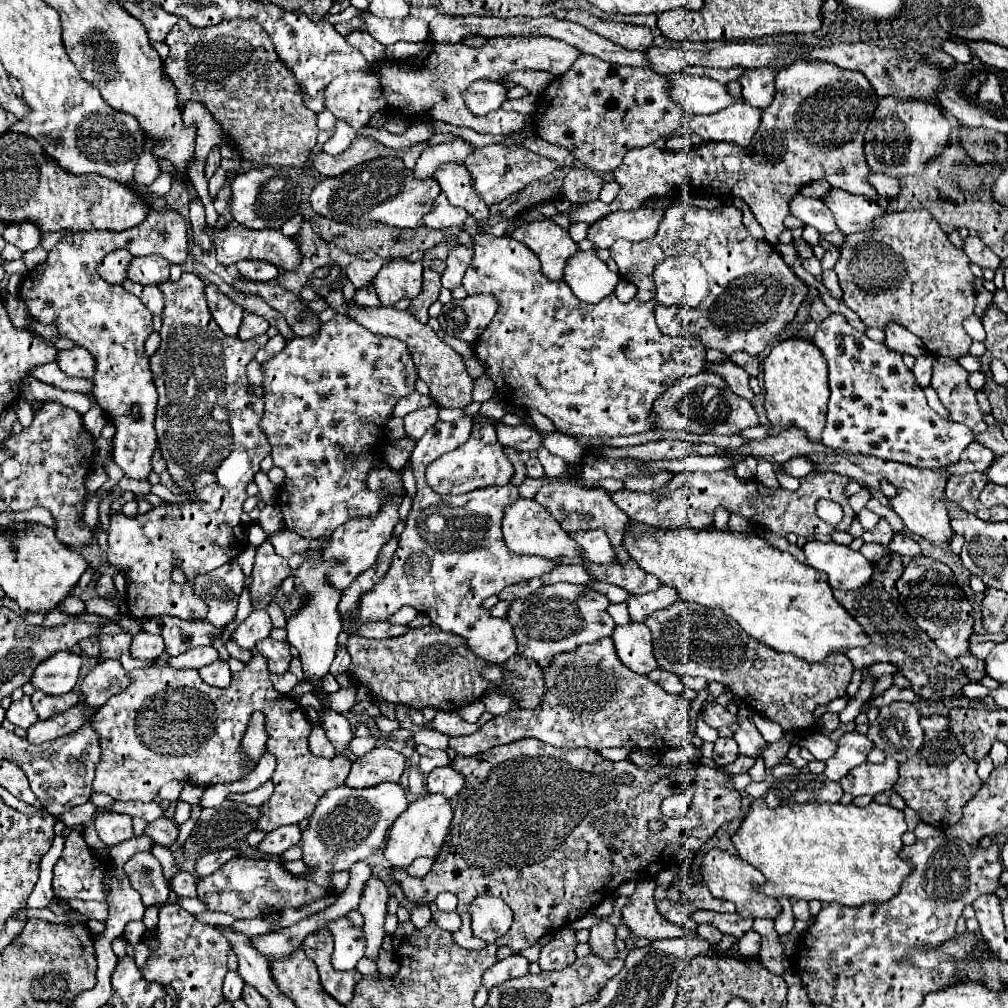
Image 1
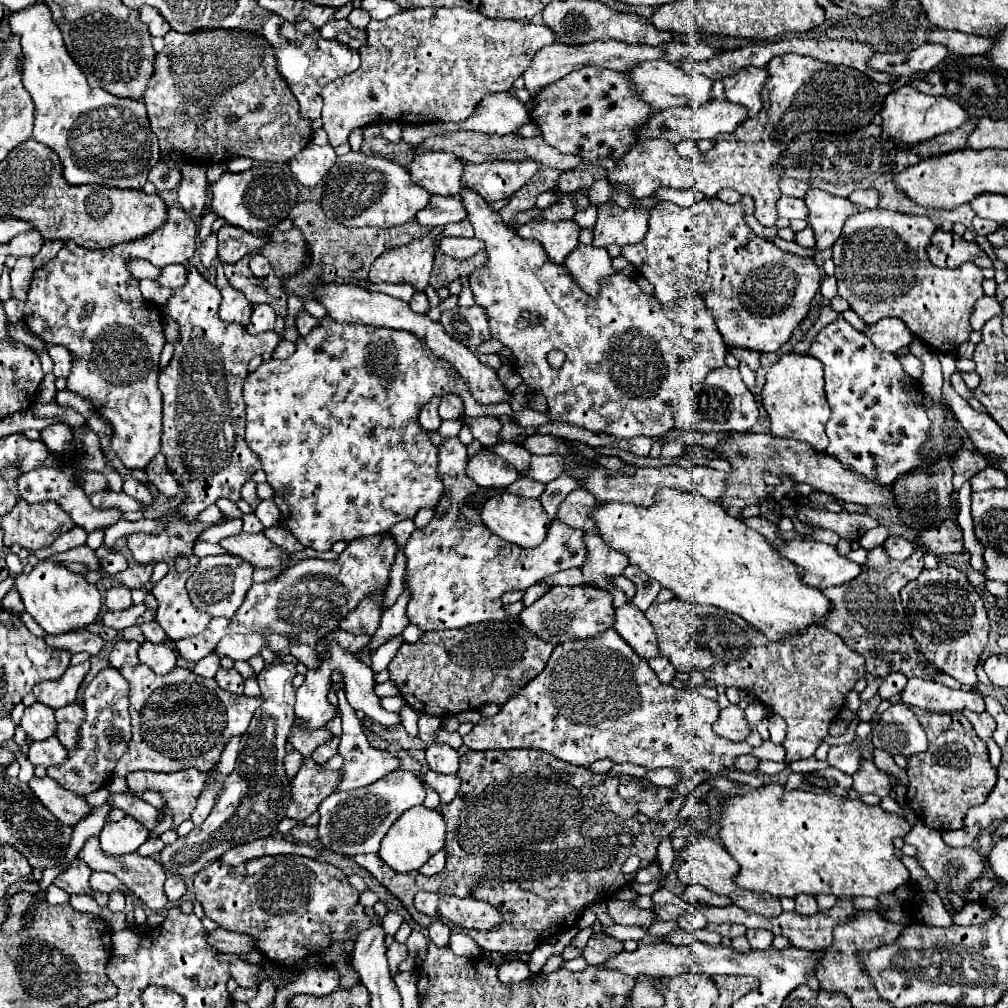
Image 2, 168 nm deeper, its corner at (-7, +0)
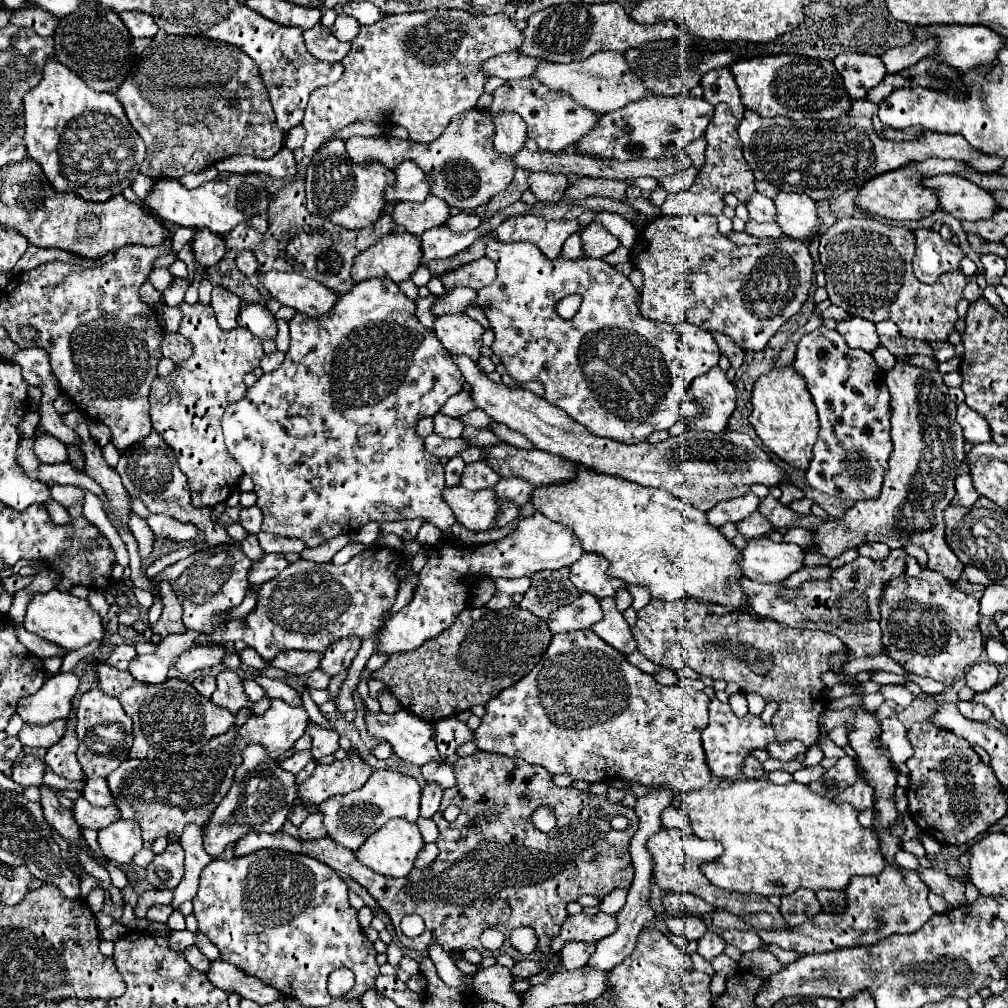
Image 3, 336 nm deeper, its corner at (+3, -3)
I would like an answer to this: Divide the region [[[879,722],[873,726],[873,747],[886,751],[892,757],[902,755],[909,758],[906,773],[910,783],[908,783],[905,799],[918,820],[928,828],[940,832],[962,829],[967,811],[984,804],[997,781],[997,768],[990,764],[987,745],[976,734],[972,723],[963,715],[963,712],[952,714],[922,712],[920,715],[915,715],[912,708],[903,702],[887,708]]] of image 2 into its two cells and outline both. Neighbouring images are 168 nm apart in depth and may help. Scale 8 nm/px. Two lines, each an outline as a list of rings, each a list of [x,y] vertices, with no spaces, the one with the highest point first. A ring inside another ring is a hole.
[[[898,702],[887,708],[881,715],[881,719],[877,725],[873,726],[873,744],[876,749],[882,749],[896,757],[902,755],[907,758],[917,754],[925,754],[929,744],[926,733],[920,725],[919,715],[915,715],[912,708],[903,702]]]
[[[922,712],[919,722],[929,747],[925,754],[909,758],[907,805],[928,828],[940,832],[960,830],[964,827],[967,811],[984,804],[996,786],[997,768],[990,764],[986,743],[976,734],[963,712]]]

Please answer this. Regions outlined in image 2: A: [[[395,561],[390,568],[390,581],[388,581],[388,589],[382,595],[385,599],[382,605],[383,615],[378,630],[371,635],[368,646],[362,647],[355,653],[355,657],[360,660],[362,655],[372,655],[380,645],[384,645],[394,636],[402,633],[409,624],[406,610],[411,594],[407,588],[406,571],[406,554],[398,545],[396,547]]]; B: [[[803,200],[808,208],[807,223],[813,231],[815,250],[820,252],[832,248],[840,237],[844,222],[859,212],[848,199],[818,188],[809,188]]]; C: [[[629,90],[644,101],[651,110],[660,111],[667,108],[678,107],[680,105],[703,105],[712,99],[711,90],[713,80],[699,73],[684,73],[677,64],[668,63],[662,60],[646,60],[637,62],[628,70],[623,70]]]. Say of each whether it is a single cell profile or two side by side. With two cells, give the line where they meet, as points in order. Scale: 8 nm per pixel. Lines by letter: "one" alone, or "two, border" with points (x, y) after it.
A: two, border (404, 575), (402, 577), (403, 589), (401, 593), (383, 612)
B: one
C: one

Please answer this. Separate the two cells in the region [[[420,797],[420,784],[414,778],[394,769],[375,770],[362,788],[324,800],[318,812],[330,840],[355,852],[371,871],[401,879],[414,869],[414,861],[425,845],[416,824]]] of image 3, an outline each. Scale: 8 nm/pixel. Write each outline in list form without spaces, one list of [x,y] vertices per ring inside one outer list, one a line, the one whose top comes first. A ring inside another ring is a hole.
[[[394,769],[375,770],[362,788],[324,800],[318,806],[318,812],[322,815],[327,837],[356,853],[366,838],[384,827],[388,820],[399,818],[416,823],[420,797],[420,784],[414,778]]]
[[[391,819],[384,824],[374,835],[366,838],[361,848],[356,850],[356,857],[371,871],[378,872],[379,875],[391,876],[394,879],[401,879],[408,876],[414,869],[414,861],[424,847],[425,842],[416,823],[410,823],[405,819]]]

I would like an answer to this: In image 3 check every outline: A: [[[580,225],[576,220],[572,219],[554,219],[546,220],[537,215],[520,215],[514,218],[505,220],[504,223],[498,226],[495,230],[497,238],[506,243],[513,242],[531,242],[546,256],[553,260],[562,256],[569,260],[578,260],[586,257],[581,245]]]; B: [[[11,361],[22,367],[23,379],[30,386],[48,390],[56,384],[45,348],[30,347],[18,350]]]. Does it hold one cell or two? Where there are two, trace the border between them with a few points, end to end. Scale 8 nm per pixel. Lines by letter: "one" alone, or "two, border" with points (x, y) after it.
A: two, border (578, 232), (574, 232), (563, 243), (561, 255)
B: one

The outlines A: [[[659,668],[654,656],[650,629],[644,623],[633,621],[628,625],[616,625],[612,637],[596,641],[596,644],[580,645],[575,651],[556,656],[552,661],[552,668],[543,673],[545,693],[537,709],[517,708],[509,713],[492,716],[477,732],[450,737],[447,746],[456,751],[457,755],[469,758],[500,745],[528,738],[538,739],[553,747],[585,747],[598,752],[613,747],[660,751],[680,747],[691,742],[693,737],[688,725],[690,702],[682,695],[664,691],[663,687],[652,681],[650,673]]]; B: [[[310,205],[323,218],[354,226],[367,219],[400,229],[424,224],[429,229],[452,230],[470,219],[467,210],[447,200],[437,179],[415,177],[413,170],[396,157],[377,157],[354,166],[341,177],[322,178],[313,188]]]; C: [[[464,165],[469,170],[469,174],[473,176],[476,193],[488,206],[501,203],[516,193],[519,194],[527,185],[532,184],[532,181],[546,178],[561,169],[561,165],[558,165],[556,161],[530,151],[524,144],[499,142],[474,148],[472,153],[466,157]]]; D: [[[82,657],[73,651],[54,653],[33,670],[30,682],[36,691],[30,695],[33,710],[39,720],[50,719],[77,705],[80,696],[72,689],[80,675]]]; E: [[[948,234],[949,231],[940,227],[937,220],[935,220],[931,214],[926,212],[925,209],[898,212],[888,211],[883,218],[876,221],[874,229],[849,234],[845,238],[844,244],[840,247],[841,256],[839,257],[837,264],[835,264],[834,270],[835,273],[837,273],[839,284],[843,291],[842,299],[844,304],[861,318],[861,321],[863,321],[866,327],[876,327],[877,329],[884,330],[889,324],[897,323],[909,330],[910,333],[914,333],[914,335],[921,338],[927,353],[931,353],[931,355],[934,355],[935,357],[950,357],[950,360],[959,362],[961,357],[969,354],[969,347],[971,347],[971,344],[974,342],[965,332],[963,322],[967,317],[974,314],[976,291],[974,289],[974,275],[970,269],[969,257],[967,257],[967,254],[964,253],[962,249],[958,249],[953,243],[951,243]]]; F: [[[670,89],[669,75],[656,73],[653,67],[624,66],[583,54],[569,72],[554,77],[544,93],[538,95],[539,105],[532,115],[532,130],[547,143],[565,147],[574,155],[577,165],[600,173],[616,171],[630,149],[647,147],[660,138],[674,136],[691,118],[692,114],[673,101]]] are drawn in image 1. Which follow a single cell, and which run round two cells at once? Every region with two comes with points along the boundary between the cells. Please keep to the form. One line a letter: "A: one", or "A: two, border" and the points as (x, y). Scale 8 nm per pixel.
A: two, border (610, 637), (616, 657), (620, 662), (638, 674), (649, 676)
B: two, border (441, 191), (432, 201), (430, 209), (422, 217), (424, 223)
C: one
D: two, border (36, 689), (38, 688), (48, 694), (60, 694), (71, 691)
E: one
F: one

